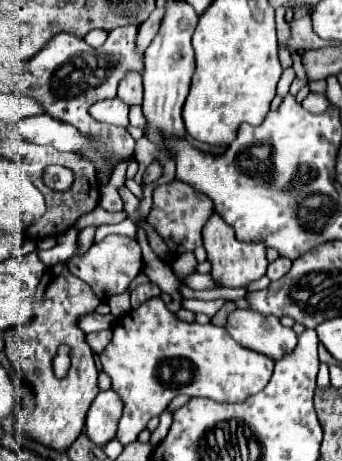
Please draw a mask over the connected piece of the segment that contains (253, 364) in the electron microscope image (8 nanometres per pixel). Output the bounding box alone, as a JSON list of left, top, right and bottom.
[99,297,273,443]

